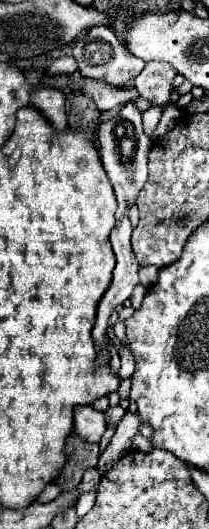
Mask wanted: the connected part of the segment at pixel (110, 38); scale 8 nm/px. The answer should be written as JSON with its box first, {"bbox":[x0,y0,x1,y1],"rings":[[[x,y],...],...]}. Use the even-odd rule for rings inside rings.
{"bbox":[73,25,145,87],"rings":[[[100,25],[95,26],[87,31],[79,41],[75,41],[73,45],[73,57],[77,59],[79,63],[79,71],[85,75],[85,77],[93,77],[93,79],[105,79],[107,83],[113,83],[117,87],[123,87],[125,83],[133,81],[141,69],[145,67],[145,63],[131,55],[123,45],[121,41],[115,37],[115,33],[108,26]]]}

